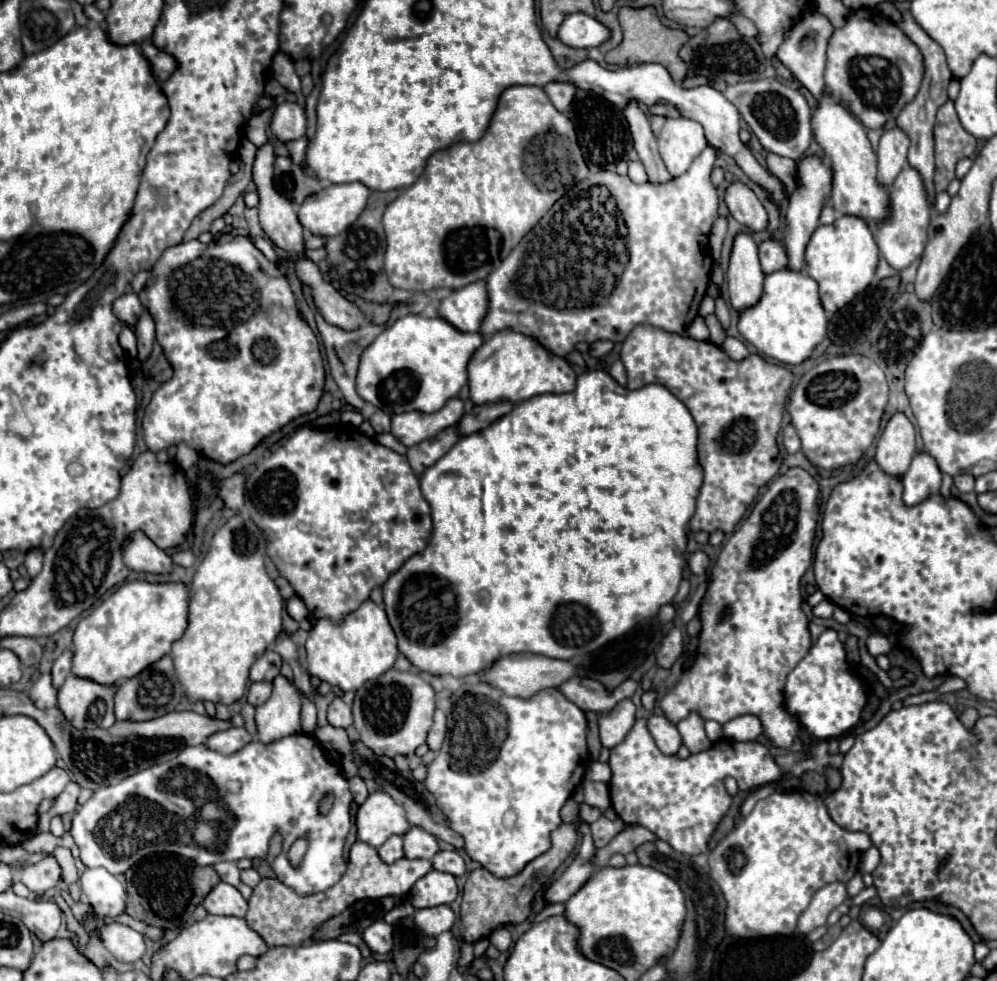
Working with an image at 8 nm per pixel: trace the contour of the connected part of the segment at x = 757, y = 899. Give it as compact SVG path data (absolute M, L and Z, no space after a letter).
M798 790L790 794L774 792L768 798L758 800L750 816L740 820L734 830L716 844L708 858L710 876L714 876L714 882L726 896L726 932L730 932L732 938L794 934L796 920L808 906L812 894L824 884L848 882L858 872L860 858L870 846L868 834L842 830L830 820L822 796Z

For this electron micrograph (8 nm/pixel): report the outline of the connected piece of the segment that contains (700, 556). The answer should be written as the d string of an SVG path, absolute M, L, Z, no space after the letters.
M696 552L696 554L692 554L690 560L688 560L688 566L690 566L690 570L692 570L694 574L704 574L706 568L708 568L708 564L710 564L710 560L708 560L708 556L706 556L704 552Z

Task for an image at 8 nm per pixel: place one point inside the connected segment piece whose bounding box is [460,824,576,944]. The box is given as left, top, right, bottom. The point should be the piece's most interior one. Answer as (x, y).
(488, 901)

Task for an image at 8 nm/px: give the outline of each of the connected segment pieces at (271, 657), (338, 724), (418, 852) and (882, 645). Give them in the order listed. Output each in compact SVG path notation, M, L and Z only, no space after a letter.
M266 650L250 668L250 680L252 682L272 682L276 674L280 674L280 666L282 666L282 658L276 652Z
M334 698L334 702L328 708L328 722L334 728L350 728L352 726L352 710L348 704L342 702L342 698Z
M410 828L406 834L404 834L404 856L406 858L424 858L424 860L430 860L436 852L438 852L438 840L428 834L426 830L422 828Z
M872 636L866 640L866 646L868 646L868 652L872 656L878 656L884 652L888 654L890 652L890 640L886 636Z

